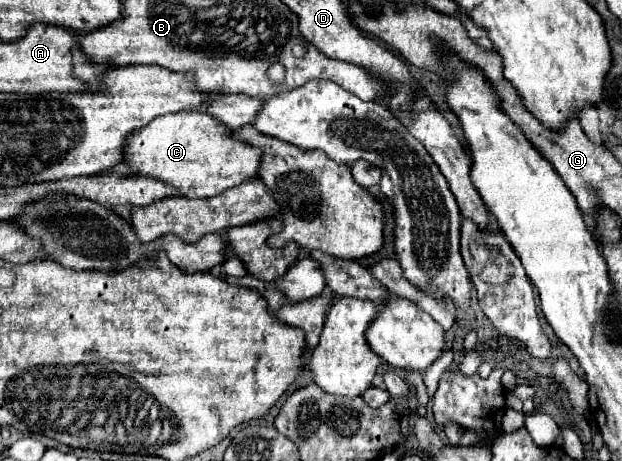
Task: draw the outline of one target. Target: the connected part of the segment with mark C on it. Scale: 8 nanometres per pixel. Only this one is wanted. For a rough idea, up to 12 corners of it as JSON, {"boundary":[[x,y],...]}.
{"boundary":[[201,111],[153,119],[125,163],[201,199],[259,177],[263,151]]}

